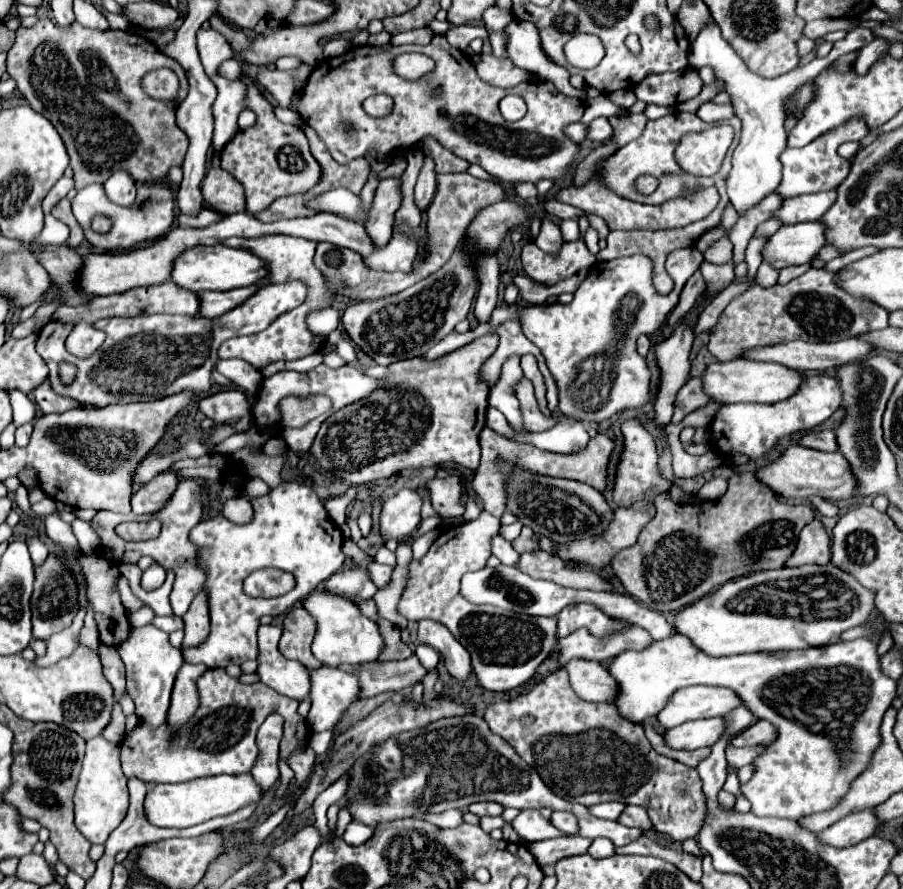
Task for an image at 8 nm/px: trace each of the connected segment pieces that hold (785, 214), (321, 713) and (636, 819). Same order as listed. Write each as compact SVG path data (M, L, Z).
M824 191L824 193L812 193L812 195L798 195L784 199L782 207L774 211L774 219L780 219L784 225L804 223L804 221L818 221L824 211L830 209L830 205L836 199L836 191Z
M322 665L316 671L310 671L310 701L312 701L312 709L308 711L306 723L310 725L310 729L314 733L320 731L328 731L336 725L336 721L340 719L340 715L344 713L344 709L354 703L358 697L358 679L342 669L330 667L330 665Z
M626 805L626 809L618 817L618 823L626 825L626 827L638 827L642 831L652 829L648 813L644 811L644 807L638 807L638 805Z

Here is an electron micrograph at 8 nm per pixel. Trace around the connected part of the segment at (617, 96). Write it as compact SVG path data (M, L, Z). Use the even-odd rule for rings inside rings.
M617 90L609 93L608 98L616 105L624 108L630 108L637 100L632 90Z

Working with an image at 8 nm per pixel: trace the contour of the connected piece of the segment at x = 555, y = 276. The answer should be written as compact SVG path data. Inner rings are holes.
M584 241L564 243L564 249L560 249L556 259L544 255L534 243L528 243L522 249L522 267L526 275L542 285L556 285L594 263L596 257L588 251Z

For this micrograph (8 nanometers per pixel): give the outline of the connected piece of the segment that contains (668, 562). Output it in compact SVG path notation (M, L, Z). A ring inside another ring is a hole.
M740 473L728 479L728 491L716 501L702 503L672 503L664 495L656 501L656 517L640 531L638 541L618 551L612 557L612 571L622 581L624 589L636 597L646 607L652 607L660 613L674 613L696 599L712 593L716 587L724 585L730 579L744 577L754 571L780 569L784 559L792 555L798 543L798 535L806 523L814 519L814 509L808 505L788 505L778 499L772 489L758 483L752 473Z

